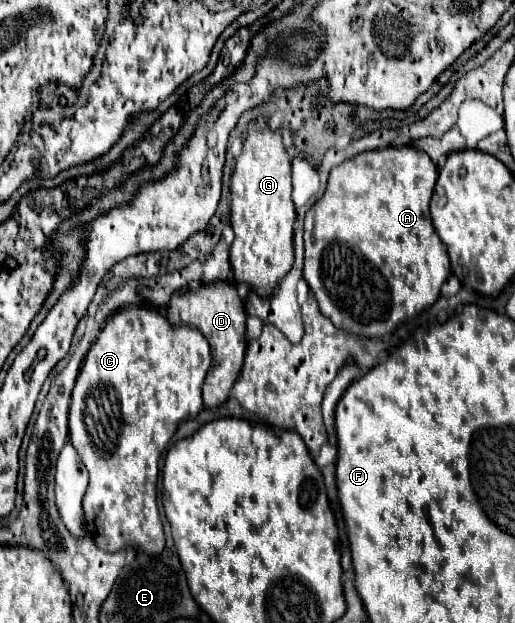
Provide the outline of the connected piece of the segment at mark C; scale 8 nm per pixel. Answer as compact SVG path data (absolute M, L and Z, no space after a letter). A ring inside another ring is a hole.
M136 305L132 309L114 313L108 319L106 327L100 331L100 335L94 341L94 345L90 347L90 351L88 351L88 355L84 359L84 365L80 369L80 375L76 379L76 385L72 389L72 403L70 403L70 415L68 415L68 437L70 437L70 443L74 443L74 449L78 449L78 457L82 459L84 467L90 473L90 483L88 483L88 489L84 493L86 531L102 551L114 553L114 551L122 551L126 547L132 547L132 549L144 551L148 555L162 553L162 549L164 549L164 529L162 529L162 521L160 521L160 513L158 513L158 501L156 501L158 461L160 461L160 455L162 455L164 447L168 445L168 441L176 433L178 425L182 421L186 421L186 419L194 419L198 415L198 411L202 409L202 383L204 383L206 371L210 367L210 361L212 361L212 357L210 357L208 341L198 329L192 329L188 325L172 327L168 323L168 319L160 311L156 311L152 307L146 307L146 305Z

